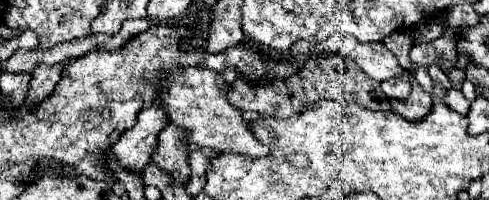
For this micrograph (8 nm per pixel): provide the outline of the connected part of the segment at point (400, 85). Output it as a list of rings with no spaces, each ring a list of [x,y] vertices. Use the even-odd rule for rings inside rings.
[[[404,70],[404,74],[396,80],[382,82],[382,92],[386,94],[386,98],[398,98],[398,100],[408,98],[408,94],[410,94],[410,74],[408,74],[408,70]]]

